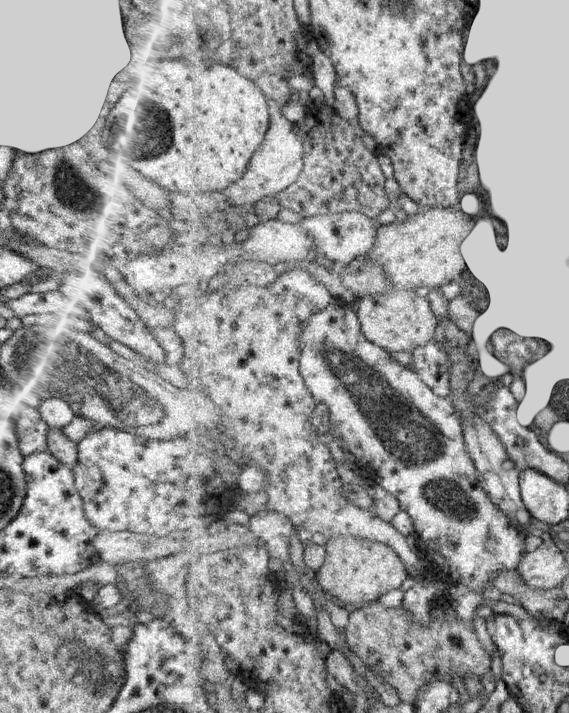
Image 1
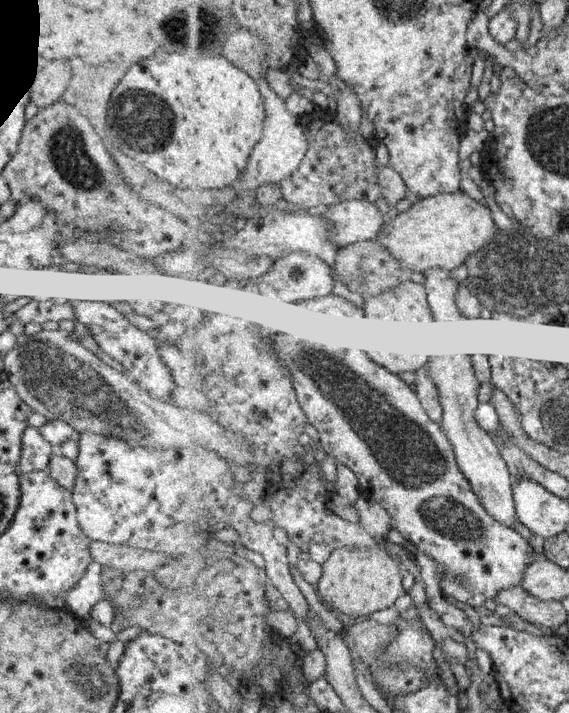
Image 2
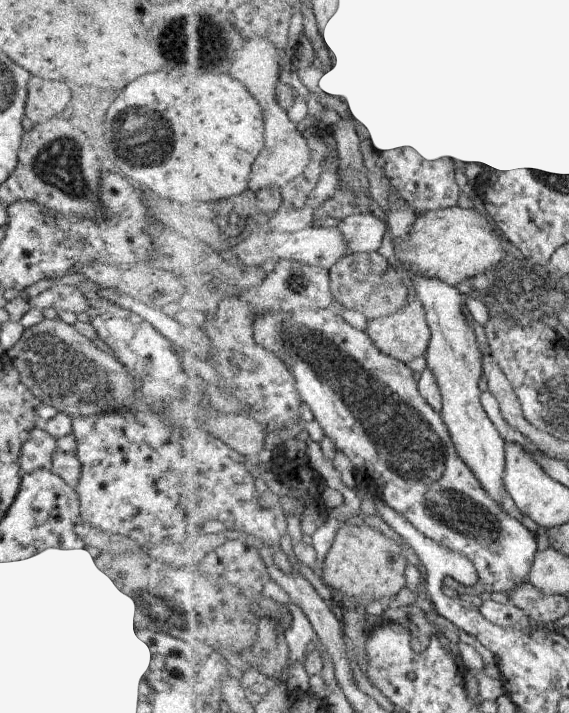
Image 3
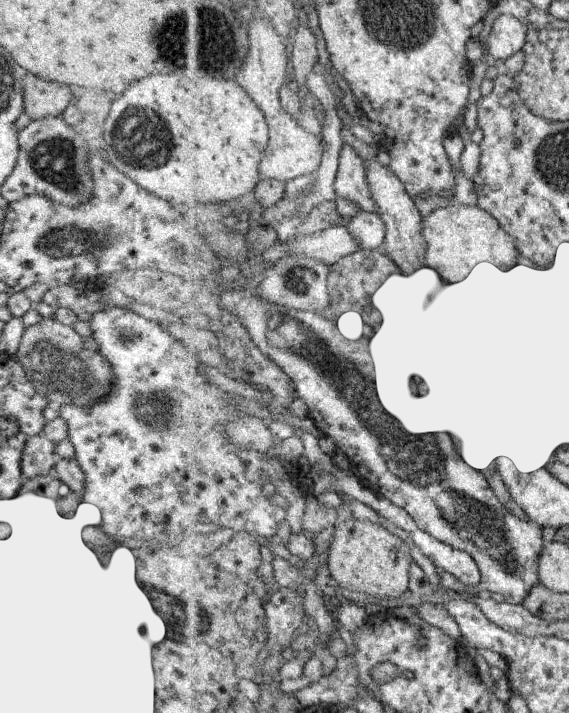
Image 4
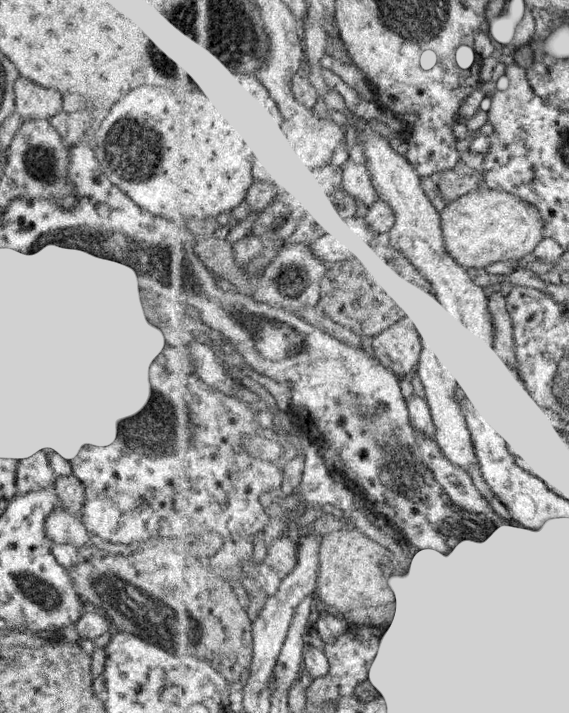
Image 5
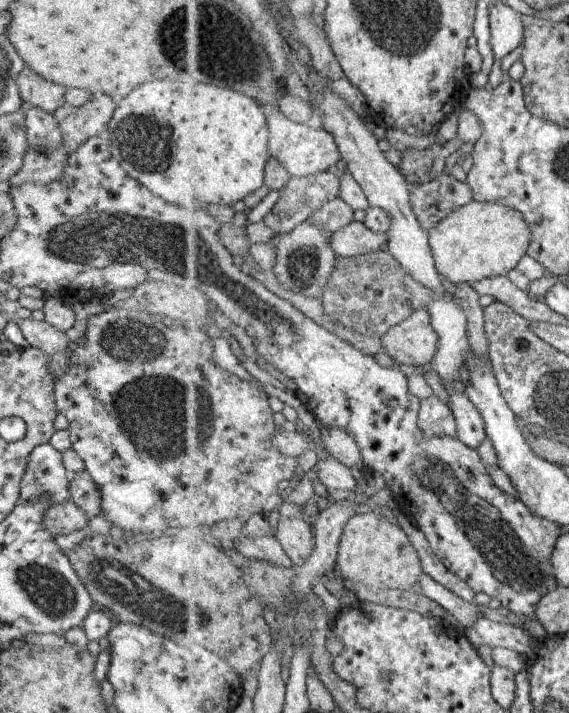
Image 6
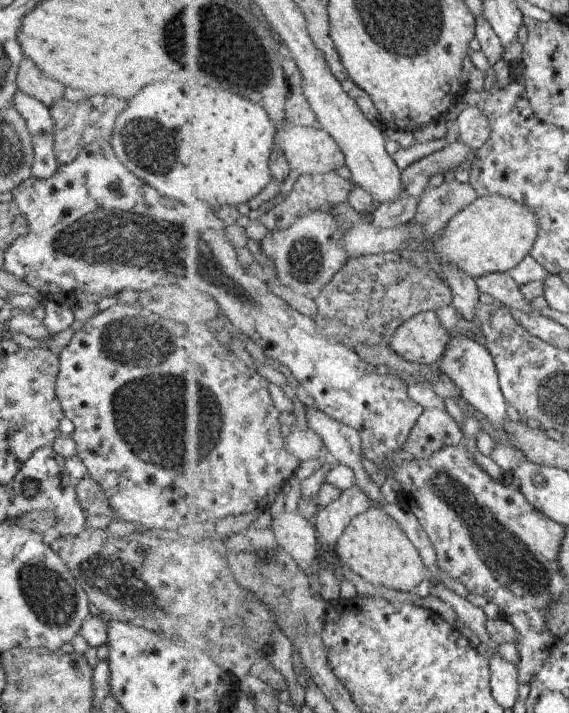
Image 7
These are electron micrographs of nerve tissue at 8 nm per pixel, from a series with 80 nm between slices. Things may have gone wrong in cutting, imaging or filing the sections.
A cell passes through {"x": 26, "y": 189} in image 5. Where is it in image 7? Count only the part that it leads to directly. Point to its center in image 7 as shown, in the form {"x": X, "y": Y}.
{"x": 37, "y": 116}

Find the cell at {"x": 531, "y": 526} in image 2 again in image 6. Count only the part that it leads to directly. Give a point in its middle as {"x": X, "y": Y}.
{"x": 544, "y": 487}

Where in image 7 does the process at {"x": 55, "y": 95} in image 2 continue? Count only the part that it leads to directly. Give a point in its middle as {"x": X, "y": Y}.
{"x": 30, "y": 80}

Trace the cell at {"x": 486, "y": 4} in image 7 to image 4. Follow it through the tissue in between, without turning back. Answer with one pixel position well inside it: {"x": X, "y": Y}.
{"x": 509, "y": 37}

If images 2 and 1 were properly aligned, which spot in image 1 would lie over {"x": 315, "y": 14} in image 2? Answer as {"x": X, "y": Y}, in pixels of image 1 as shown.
{"x": 316, "y": 18}

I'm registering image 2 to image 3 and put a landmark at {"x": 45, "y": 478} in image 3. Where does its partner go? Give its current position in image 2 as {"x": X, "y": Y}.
{"x": 44, "y": 487}

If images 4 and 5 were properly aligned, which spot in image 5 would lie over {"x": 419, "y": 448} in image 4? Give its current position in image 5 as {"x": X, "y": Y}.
{"x": 408, "y": 458}

